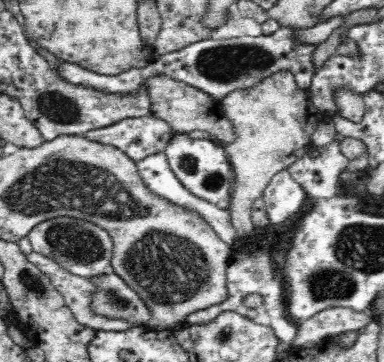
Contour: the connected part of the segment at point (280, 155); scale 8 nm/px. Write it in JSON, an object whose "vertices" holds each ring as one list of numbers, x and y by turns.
{"vertices":[[290,69,277,70,248,88,231,90,220,102,223,104,226,117,232,121,238,133,238,140,224,148,235,174,234,184,231,185,231,201,228,209,231,223,237,230,237,235,248,235,252,234,255,228,250,216,253,200,263,196,266,184,277,172,287,169,294,162,307,156,309,150,314,146,312,134,316,132,318,124,330,121,333,113,320,110,312,103,310,89,298,87,294,73]]}

